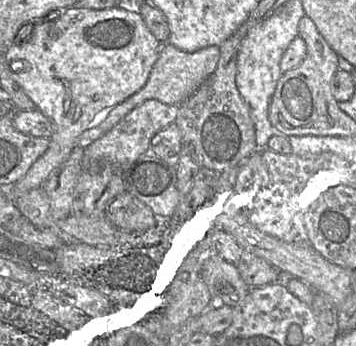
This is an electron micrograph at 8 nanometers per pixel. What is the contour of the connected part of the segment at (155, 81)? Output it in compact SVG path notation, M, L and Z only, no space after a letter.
M168 43L162 44L159 56L154 63L146 84L140 91L123 102L104 110L99 115L99 121L90 125L78 138L76 147L85 148L102 137L118 124L133 109L148 100L158 100L167 105L180 105L192 96L199 87L215 72L220 59L221 49L216 46L207 47L197 52L189 53Z

